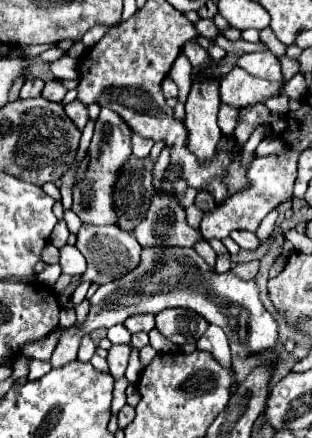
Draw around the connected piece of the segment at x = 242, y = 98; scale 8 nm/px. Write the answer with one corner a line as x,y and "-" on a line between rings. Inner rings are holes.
233,67
227,75
221,77
221,101
231,107
249,107
261,103
269,97
281,95
283,81
269,81
253,77
241,67

